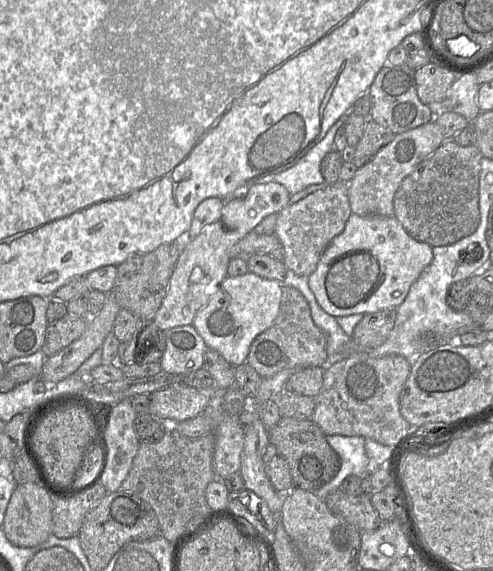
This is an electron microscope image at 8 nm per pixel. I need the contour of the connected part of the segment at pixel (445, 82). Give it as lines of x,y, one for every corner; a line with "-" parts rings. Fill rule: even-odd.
429,62
415,70
417,95
423,104
438,106
456,81
458,73
443,65

